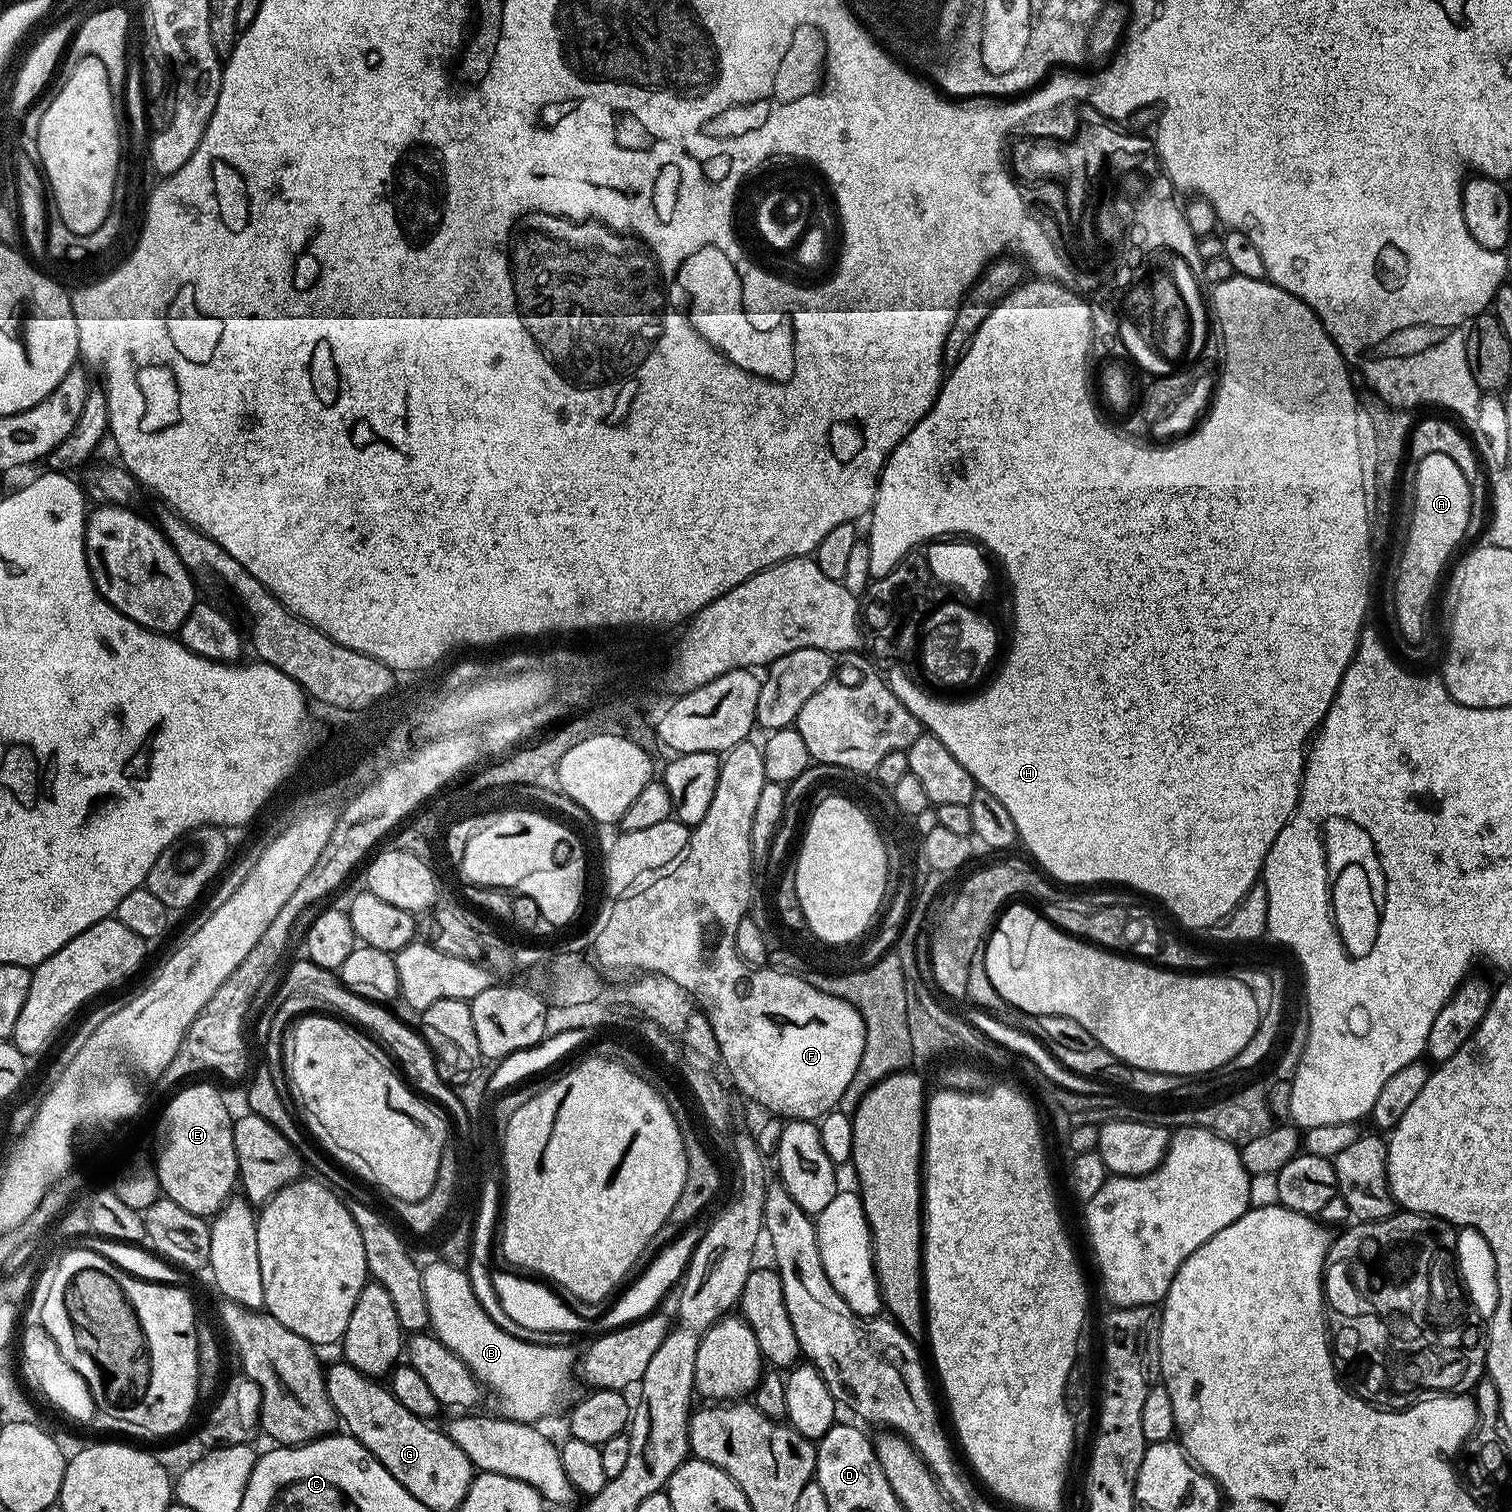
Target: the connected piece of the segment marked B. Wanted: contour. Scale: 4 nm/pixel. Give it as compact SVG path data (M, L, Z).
M443 1262L424 1264L424 1293L426 1294L426 1310L431 1331L475 1374L485 1389L488 1388L500 1399L499 1411L509 1420L520 1420L523 1424L540 1422L543 1416L556 1412L564 1404L564 1399L572 1392L572 1376L574 1380L574 1356L571 1347L559 1348L552 1345L536 1345L520 1340L514 1334L507 1333L496 1325L479 1304L471 1286L467 1271L456 1269Z

